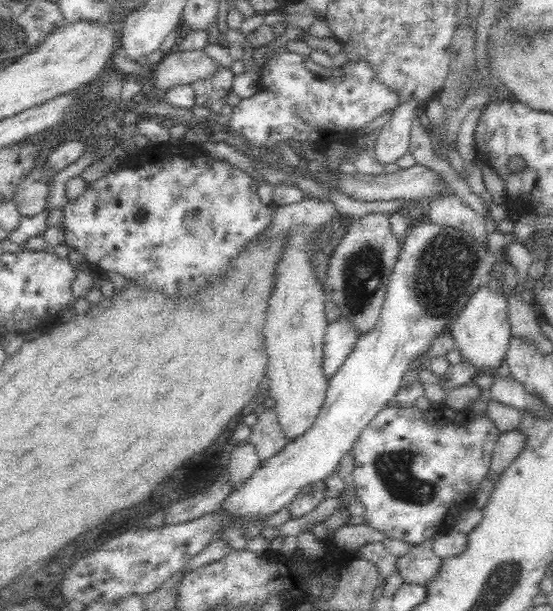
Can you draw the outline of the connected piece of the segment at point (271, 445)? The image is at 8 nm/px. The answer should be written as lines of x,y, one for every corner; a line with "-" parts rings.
265,402
254,407
257,421
252,429
249,443
255,447
260,461
274,457
286,447
288,440
279,425
278,416
274,408
265,406

